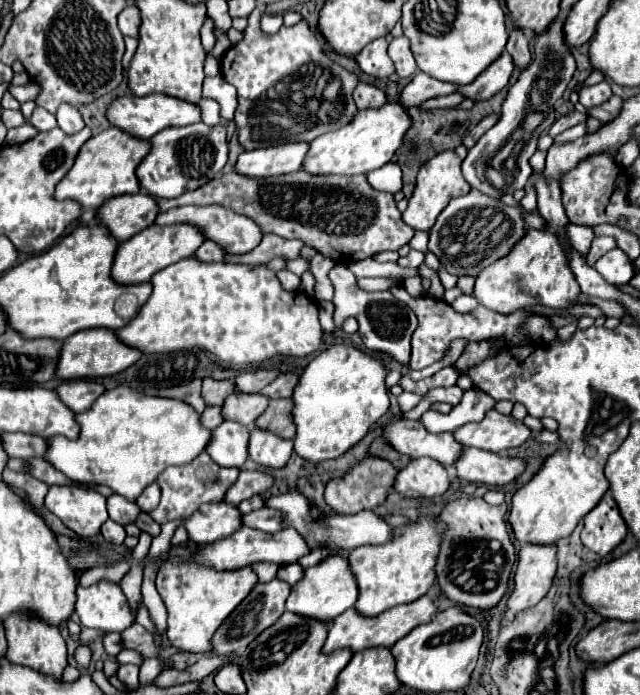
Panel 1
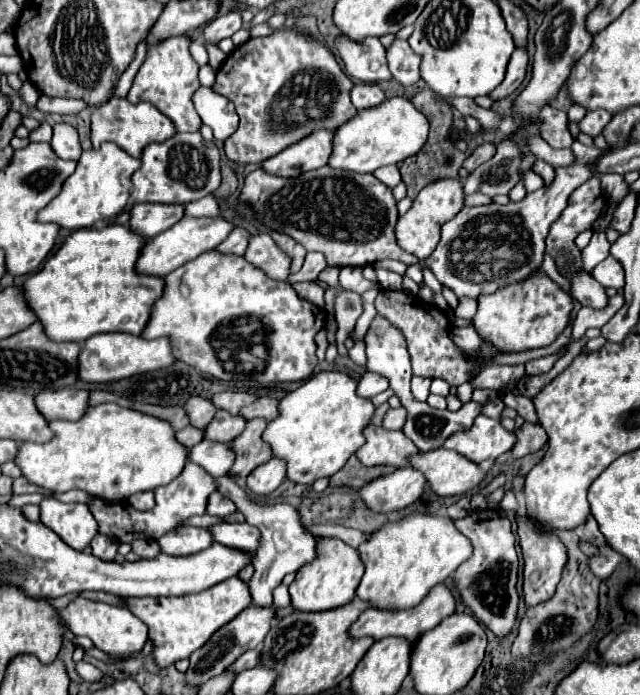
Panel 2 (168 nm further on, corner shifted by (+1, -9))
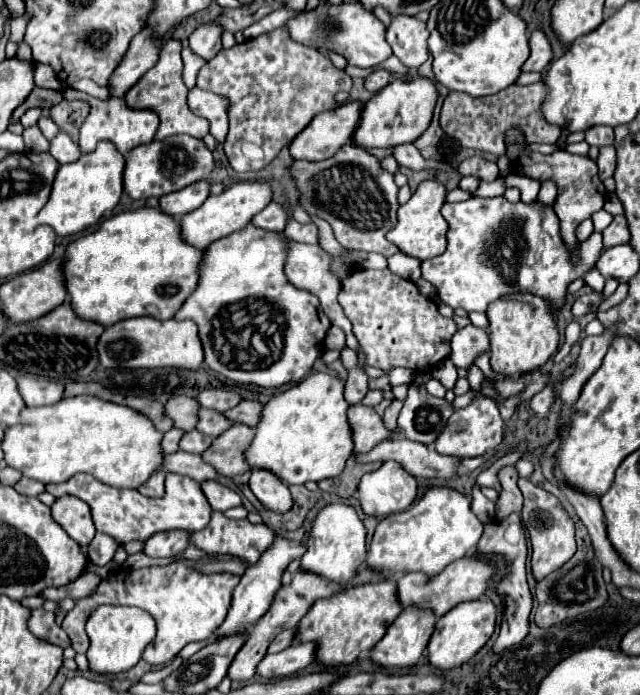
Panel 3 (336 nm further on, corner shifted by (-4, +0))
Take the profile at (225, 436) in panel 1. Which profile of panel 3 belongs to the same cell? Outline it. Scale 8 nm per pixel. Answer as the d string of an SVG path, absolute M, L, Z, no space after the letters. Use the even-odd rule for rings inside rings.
M191 430L191 432L187 432L187 434L183 436L183 440L181 440L179 446L181 446L181 450L185 450L185 452L203 454L203 452L211 446L211 442L213 442L211 436L201 434L199 430Z

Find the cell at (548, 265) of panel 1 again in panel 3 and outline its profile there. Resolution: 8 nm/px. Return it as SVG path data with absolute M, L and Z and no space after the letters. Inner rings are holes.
M515 292L515 296L501 296L487 308L489 340L491 340L491 366L503 376L533 372L543 366L559 346L557 314L551 304L531 292Z

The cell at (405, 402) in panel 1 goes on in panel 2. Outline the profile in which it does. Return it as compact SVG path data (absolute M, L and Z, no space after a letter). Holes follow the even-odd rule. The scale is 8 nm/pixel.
M402 407L388 409L382 421L384 429L402 429L402 421L406 421L406 411Z

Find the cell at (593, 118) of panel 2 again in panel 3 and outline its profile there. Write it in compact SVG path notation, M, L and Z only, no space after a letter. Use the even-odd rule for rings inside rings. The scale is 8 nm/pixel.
M595 126L595 128L587 128L585 132L585 140L591 146L605 146L605 144L613 144L613 128L607 126Z

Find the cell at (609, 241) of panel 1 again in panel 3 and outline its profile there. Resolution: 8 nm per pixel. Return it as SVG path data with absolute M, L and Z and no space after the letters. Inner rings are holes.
M503 196L497 198L469 198L465 202L445 202L441 208L441 214L449 222L447 232L447 250L441 256L435 256L431 260L425 260L421 264L421 276L429 280L437 288L437 296L453 306L453 308L465 308L467 312L479 310L485 312L489 302L497 300L503 294L513 292L533 292L537 296L543 296L545 300L553 302L557 308L563 304L567 294L567 284L575 278L579 278L585 270L589 270L603 248L603 236L599 232L593 232L583 244L581 244L581 260L577 264L569 262L567 248L561 242L559 236L559 222L553 210L553 204L545 206L539 200L525 204L525 202L509 202Z

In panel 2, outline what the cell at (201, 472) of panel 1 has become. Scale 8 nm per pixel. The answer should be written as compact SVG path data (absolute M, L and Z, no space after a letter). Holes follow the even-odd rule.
M188 461L184 465L182 473L174 481L170 481L168 485L162 485L154 491L156 507L150 511L136 511L130 505L106 501L100 497L92 497L88 501L88 507L98 523L98 533L104 533L104 535L116 539L118 543L126 543L126 535L158 539L164 533L180 527L192 515L202 515L206 511L206 497L210 495L210 491L214 491L214 479L210 477L210 473L206 473L204 469L198 469L198 465Z

